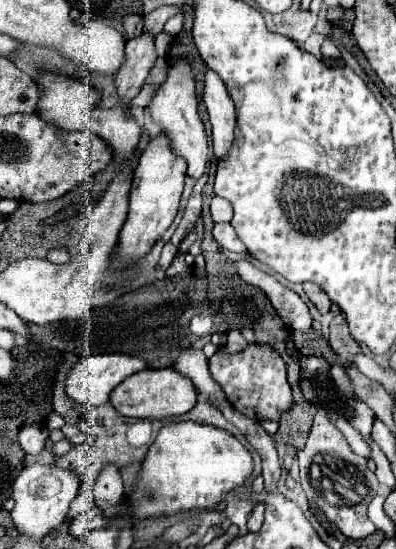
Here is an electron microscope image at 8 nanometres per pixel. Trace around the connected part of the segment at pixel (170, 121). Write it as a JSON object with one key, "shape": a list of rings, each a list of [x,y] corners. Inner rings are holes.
{"shape":[[[179,57],[173,65],[167,69],[165,81],[155,89],[149,105],[145,107],[145,113],[159,125],[161,133],[169,137],[171,151],[177,153],[177,157],[183,157],[187,161],[187,175],[193,179],[199,179],[207,165],[207,153],[209,143],[205,135],[203,121],[197,111],[197,93],[195,93],[195,75],[191,71],[191,61],[185,57]]]}

